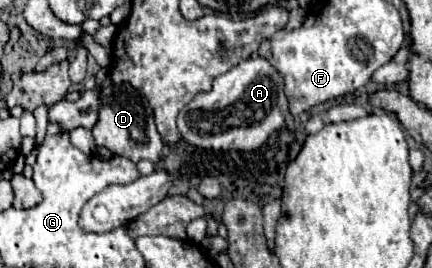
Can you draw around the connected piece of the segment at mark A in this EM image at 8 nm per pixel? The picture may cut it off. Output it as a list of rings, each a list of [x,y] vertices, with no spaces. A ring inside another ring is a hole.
[[[263,56],[247,58],[229,72],[215,78],[209,92],[197,94],[177,116],[183,140],[207,150],[251,152],[285,124],[287,116],[285,82],[281,74]]]

